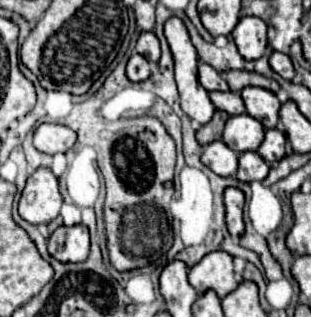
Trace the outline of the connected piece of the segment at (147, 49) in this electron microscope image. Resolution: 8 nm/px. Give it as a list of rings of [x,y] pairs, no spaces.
[[[154,32],[140,34],[140,38],[136,42],[136,52],[142,54],[150,62],[158,62],[158,58],[160,58],[160,42],[154,36]]]

